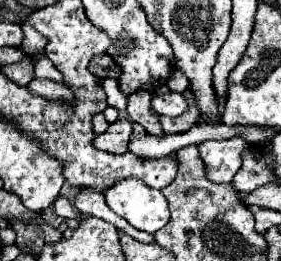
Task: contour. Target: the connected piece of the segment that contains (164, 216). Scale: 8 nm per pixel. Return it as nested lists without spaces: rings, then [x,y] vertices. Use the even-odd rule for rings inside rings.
[[[139,179],[117,181],[105,191],[105,199],[117,215],[151,235],[155,235],[157,229],[163,229],[169,221],[169,207],[163,193],[147,187]]]

